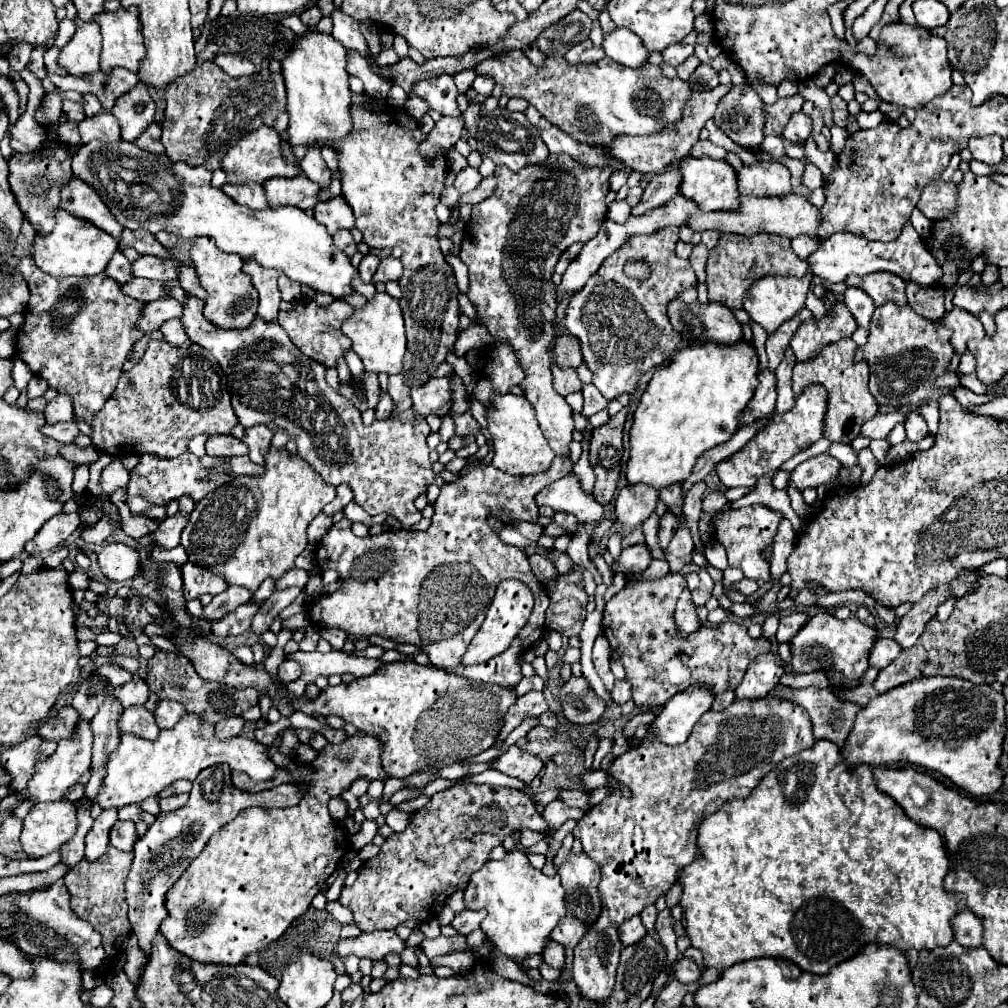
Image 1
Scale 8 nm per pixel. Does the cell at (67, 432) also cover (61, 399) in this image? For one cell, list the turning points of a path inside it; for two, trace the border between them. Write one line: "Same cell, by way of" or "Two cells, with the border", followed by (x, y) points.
Two cells, with the border (47, 423), (52, 425), (57, 424), (58, 422), (67, 422), (70, 420), (74, 420)

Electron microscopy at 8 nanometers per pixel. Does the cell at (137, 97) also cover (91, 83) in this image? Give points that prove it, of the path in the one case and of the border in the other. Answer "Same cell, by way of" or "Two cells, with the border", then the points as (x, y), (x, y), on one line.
Two cells, with the border (112, 113), (118, 98), (127, 94), (139, 83)

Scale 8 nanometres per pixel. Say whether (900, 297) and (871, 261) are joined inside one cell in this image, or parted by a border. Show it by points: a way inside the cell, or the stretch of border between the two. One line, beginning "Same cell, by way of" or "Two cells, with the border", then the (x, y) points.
Two cells, with the border (845, 281), (850, 274), (868, 275), (879, 271), (888, 271), (889, 273), (897, 274), (897, 277), (902, 277), (907, 283)

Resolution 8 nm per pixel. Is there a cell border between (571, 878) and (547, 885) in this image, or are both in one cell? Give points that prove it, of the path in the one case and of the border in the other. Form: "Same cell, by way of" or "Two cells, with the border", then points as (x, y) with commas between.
Two cells, with the border (551, 940), (552, 932), (560, 924), (560, 920), (565, 918), (567, 914), (565, 890), (558, 874)

